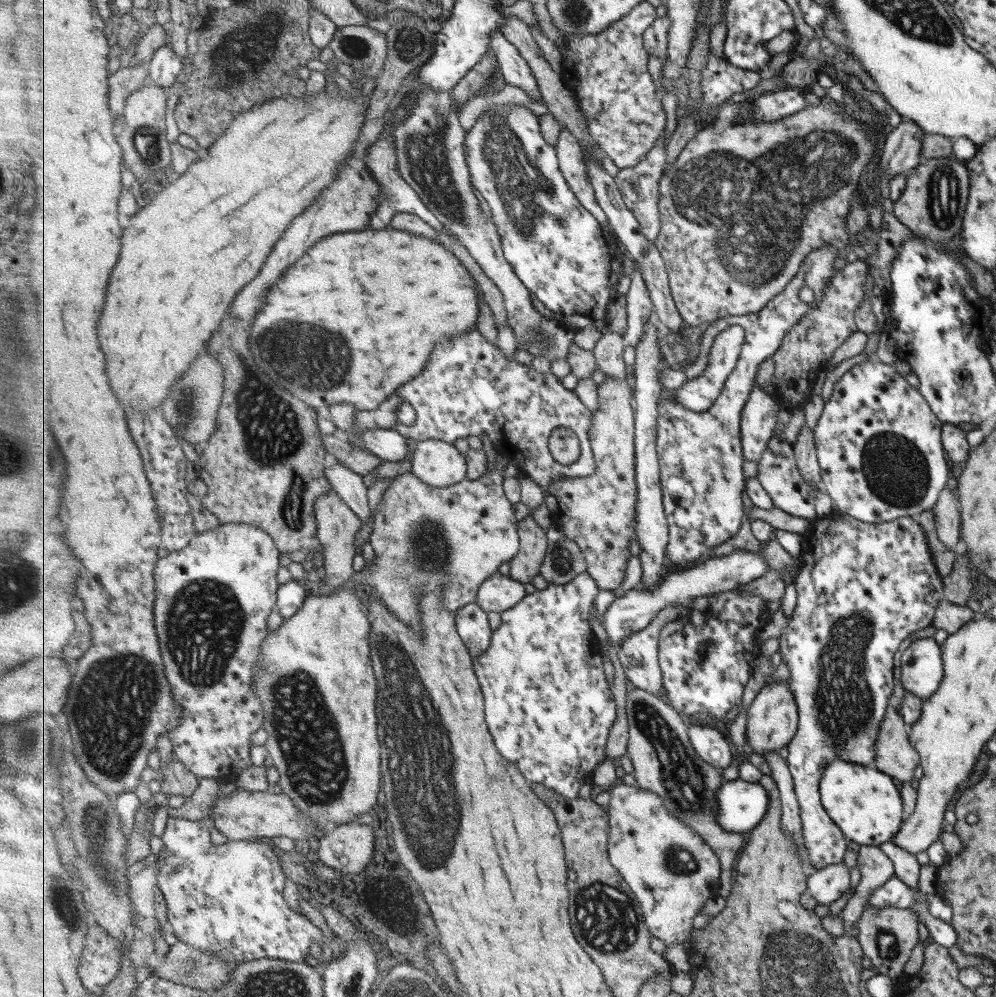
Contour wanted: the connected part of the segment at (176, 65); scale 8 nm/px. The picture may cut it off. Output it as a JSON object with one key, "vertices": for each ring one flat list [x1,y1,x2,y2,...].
{"vertices":[[163,45,156,50,150,62,151,82,167,88,175,84,177,76,182,72,181,57,171,46]]}

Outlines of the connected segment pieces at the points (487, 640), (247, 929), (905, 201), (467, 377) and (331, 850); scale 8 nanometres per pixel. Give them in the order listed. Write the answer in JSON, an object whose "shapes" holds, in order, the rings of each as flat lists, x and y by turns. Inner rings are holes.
{"shapes":[[[475,602,460,608,456,616,457,630,472,656,475,658,487,651,493,640,487,612]],[[169,817,167,832,163,836,165,850,157,862,155,874,157,884,167,902,168,922,173,926,178,940,183,940,195,948,221,958,223,962,245,962,259,959,283,959,303,962,309,954,311,942,317,942,321,948,323,932,311,924,307,917,291,910,283,890,285,890,285,872,279,864,278,854,265,842,257,839,228,840,223,844,213,842,213,818,187,819]],[[929,158,924,164,918,163,915,167,914,174,905,178,905,188,899,198,891,202,891,213,916,237,945,243,960,231,963,210,967,204,967,188,969,188,967,169,963,163,955,163,949,158]],[[479,328,471,330,463,336,447,336,439,340,435,346,431,360,425,369,408,384,397,389,397,396,405,398,416,411,413,425,399,425,395,427,399,434,413,438,416,442,424,440,445,440,453,444,457,438,469,436,487,436,497,451,501,462,516,462,521,472,535,482,543,492,553,484,565,478,584,478,593,476,597,470,597,461,593,453,591,428,593,428,593,414,575,394,561,384,553,372,539,372,531,365,519,363,514,354,513,359,507,358,496,342,491,344],[565,427,574,430,581,441,582,454,573,464,564,465,552,455,550,439,557,428]],[[357,822,333,828,321,837,316,851,326,866,341,873,361,873,372,862,377,838,371,825]]]}

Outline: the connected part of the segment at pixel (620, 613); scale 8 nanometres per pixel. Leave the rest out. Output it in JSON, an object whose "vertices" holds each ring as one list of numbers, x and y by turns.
{"vertices":[[737,549,729,555,709,559,697,567,686,570,670,568,670,574,657,588,653,588,653,590,631,589,616,598,615,602,605,611,601,624,609,636,612,646,616,647,618,652,623,639,647,628,651,621,661,614,661,609,679,607,679,605,685,605,689,609,693,608,695,597,709,598,709,595,715,593,737,589,743,584,749,584,749,582,765,576,769,571,767,558,761,550,753,553,745,549]]}

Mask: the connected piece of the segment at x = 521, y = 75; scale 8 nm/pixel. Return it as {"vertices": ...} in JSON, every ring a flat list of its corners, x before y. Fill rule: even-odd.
{"vertices":[[493,31,490,40,489,52,497,56,504,80,520,87,535,100,544,100,532,68,527,59,521,55,519,48,511,43,501,31]]}

